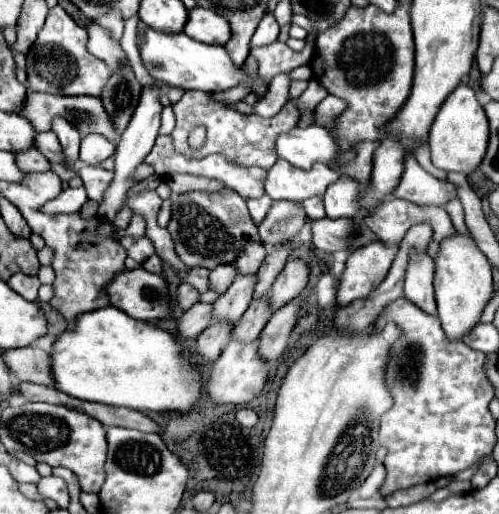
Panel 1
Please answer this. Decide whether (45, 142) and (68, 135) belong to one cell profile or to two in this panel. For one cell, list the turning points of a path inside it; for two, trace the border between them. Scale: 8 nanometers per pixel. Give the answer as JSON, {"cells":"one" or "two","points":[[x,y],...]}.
{"cells":"two","points":[[51,131],[53,131],[57,135],[57,138],[61,143],[66,158],[66,165]]}

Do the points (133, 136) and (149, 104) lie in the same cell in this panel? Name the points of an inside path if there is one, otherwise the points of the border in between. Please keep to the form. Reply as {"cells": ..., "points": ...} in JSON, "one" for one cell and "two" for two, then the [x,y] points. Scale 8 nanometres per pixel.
{"cells":"one","points":[[144,120]]}

